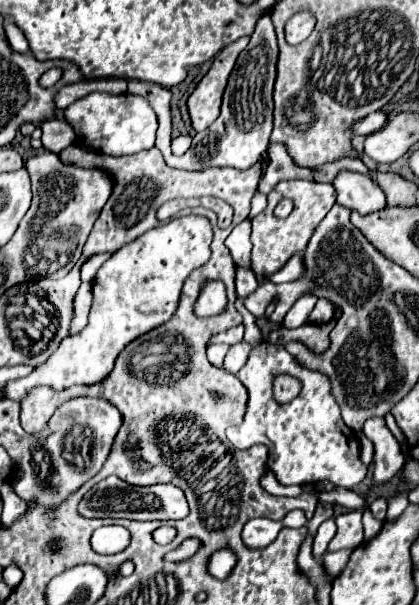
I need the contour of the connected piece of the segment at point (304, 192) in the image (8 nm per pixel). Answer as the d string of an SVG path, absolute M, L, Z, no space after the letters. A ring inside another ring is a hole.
M284 180L267 194L267 208L251 220L251 242L253 244L251 261L255 266L255 276L259 278L259 282L264 282L265 278L269 278L273 272L281 270L293 254L299 254L303 252L303 248L307 248L311 232L315 232L319 220L327 216L335 200L337 196L335 196L335 188L331 183L320 183L313 180ZM283 198L291 198L295 202L293 212L285 220L273 216L273 208ZM259 248L265 248L265 250L259 250Z

